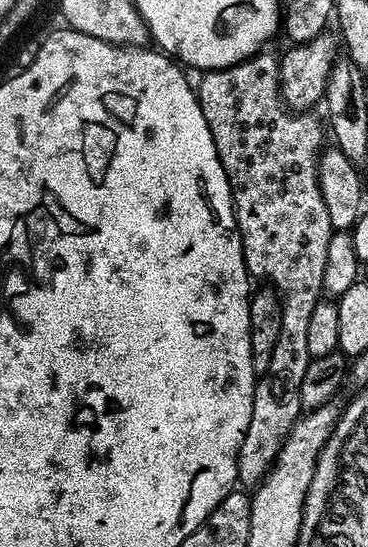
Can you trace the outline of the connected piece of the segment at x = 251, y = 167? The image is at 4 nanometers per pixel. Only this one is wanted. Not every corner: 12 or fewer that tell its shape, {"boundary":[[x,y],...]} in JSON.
{"boundary":[[278,56],[195,87],[245,267],[281,301],[237,478],[256,489],[303,414],[307,328],[335,234],[327,139]]}

